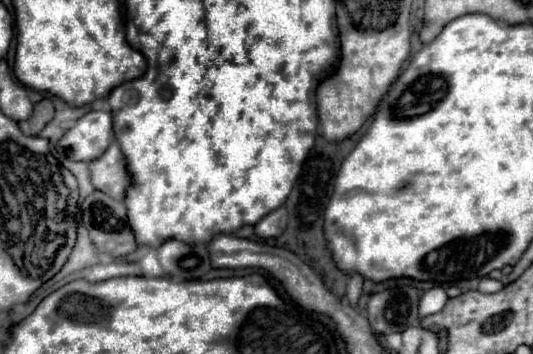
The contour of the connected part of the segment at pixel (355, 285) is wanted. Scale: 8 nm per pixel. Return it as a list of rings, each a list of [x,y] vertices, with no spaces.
[[[353,273],[351,279],[349,279],[349,283],[347,283],[347,301],[351,305],[357,305],[361,291],[363,291],[363,279],[361,279],[361,275]]]

